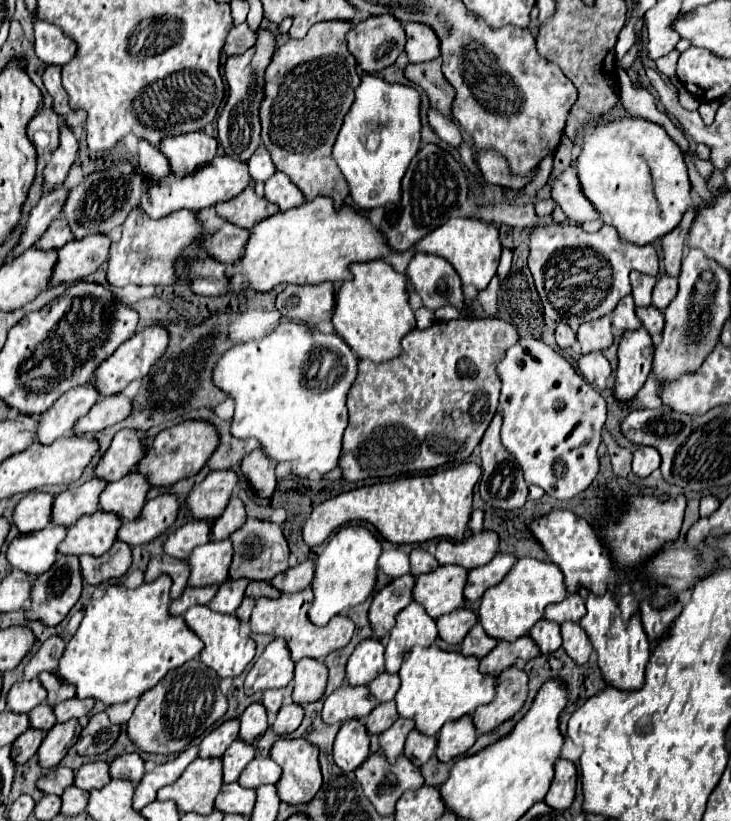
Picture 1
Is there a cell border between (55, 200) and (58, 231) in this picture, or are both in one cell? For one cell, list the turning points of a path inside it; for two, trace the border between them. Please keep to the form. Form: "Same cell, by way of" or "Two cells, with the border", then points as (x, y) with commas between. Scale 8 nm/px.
Two cells, with the border (36, 244), (41, 239), (41, 236), (46, 232), (46, 229), (49, 228), (51, 222), (53, 222), (53, 220), (56, 220), (60, 215), (62, 215)

